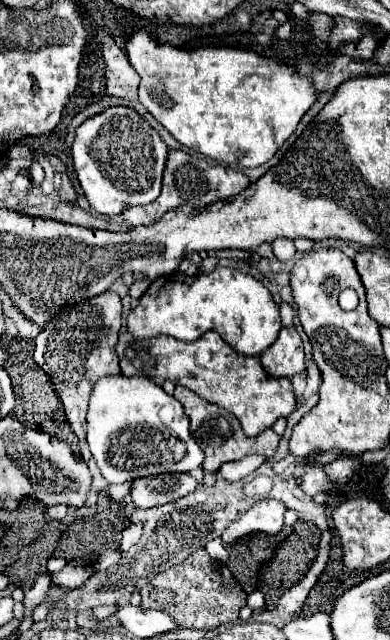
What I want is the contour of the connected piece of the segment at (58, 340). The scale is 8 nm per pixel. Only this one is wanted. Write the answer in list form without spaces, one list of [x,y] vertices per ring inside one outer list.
[[[106,291],[94,298],[82,300],[72,306],[64,306],[34,338],[34,362],[50,376],[66,412],[74,434],[84,440],[86,434],[86,410],[94,382],[102,376],[120,374],[116,342],[122,318],[120,296]]]

